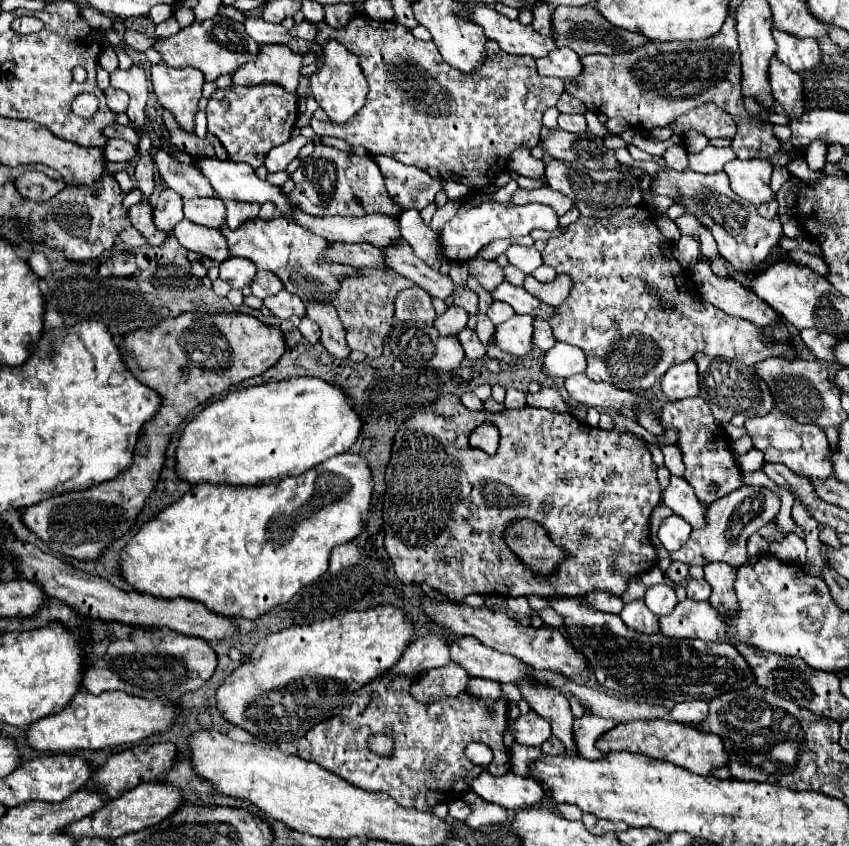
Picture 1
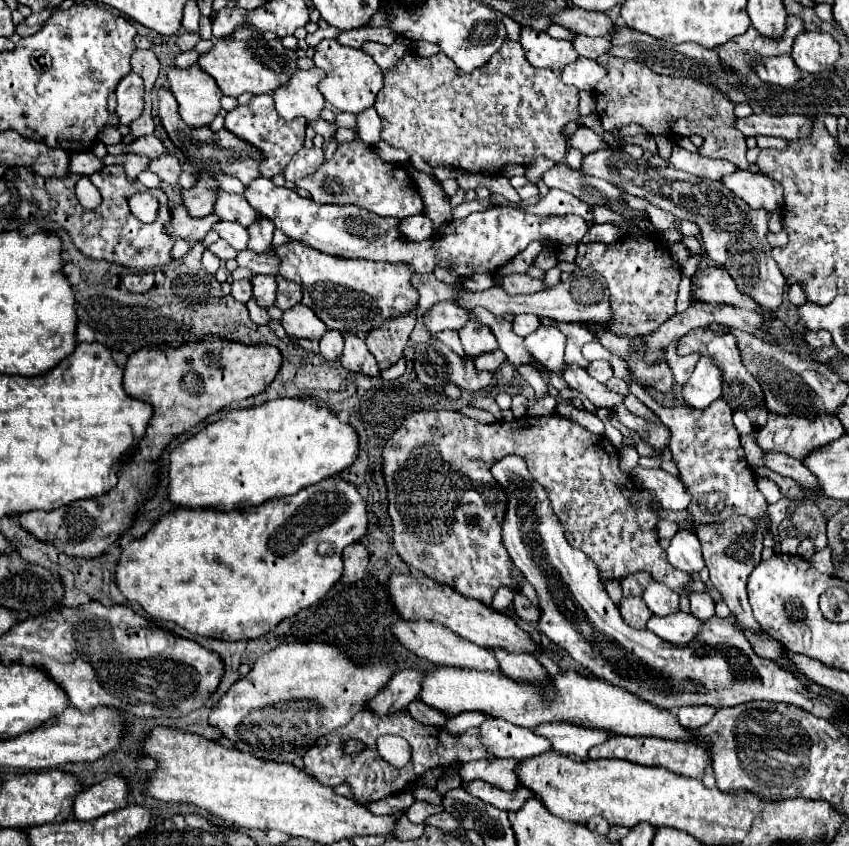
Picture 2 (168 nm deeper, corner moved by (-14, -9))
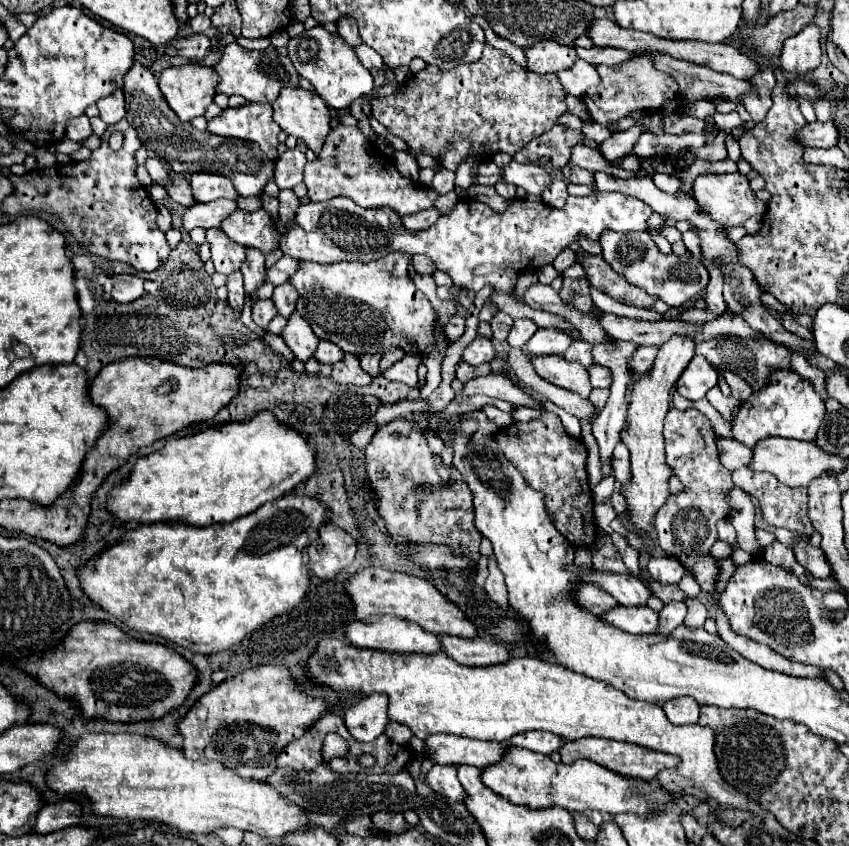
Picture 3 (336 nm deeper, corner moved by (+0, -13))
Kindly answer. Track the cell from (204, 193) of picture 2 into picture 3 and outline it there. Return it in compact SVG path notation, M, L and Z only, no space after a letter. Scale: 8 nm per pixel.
M194 172L192 174L192 190L196 192L198 202L212 202L218 198L238 200L238 192L226 176L210 174L210 172Z

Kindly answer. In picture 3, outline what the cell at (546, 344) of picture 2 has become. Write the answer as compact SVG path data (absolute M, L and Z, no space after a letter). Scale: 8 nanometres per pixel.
M538 328L536 334L528 340L526 344L526 352L528 354L564 354L568 350L568 346L572 344L572 336L560 328Z

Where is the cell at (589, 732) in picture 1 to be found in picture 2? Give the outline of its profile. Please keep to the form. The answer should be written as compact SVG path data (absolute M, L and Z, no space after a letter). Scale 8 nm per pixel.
M568 722L538 724L534 732L546 736L552 742L556 752L576 754L582 760L588 758L588 752L592 746L598 746L614 736L614 732L606 728L586 728L586 726L576 726Z

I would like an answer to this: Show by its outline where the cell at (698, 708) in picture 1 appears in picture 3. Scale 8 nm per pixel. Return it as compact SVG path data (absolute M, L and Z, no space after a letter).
M680 696L680 698L672 698L666 704L662 704L668 720L672 724L696 724L698 722L698 714L700 714L700 704L696 704L696 700L688 698L688 696Z

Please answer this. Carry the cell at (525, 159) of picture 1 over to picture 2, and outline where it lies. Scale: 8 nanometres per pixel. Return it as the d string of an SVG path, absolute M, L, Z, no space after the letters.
M554 188L548 190L548 194L538 204L522 207L521 209L532 214L542 214L542 216L548 216L548 214L558 214L558 216L562 216L562 214L578 214L588 224L594 224L588 204L582 204L576 198L572 198L568 192L554 190Z

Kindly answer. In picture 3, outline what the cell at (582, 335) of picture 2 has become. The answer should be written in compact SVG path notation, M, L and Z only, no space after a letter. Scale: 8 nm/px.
M576 340L576 344L572 344L572 348L568 348L568 352L564 354L564 360L568 362L580 362L582 366L592 366L594 364L594 358L592 358L592 346L582 342L582 340Z

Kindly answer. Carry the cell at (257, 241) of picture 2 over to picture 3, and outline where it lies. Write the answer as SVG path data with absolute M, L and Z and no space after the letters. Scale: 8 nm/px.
M252 248L246 250L246 262L242 268L242 276L244 276L244 292L248 298L252 298L256 294L256 290L264 284L264 278L266 278L262 252L256 252Z

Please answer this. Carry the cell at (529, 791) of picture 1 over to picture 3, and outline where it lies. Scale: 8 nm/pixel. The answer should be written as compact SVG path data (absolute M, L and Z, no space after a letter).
M432 766L432 770L426 774L426 780L424 780L436 794L440 796L448 796L450 800L464 800L464 790L460 788L460 782L456 778L456 768L454 766Z

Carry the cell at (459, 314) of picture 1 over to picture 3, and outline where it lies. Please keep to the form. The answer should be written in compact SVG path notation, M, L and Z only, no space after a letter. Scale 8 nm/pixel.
M476 338L472 344L464 348L464 362L470 366L480 366L482 362L492 362L496 358L496 350L492 346L492 340L488 338Z

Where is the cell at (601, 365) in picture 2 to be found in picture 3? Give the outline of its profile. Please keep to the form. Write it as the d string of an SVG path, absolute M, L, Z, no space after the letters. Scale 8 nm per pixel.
M592 364L588 368L588 374L590 374L590 382L592 382L594 388L610 388L610 384L612 384L612 372L606 366Z

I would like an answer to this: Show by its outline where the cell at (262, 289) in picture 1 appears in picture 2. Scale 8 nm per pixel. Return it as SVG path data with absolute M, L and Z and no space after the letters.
M278 278L278 290L276 290L276 302L274 306L280 310L290 310L294 304L298 304L302 298L302 292L298 284Z

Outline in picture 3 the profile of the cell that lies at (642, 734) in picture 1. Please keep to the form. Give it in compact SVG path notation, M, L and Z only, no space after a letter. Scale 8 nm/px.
M578 738L578 740L568 740L560 750L560 760L562 764L570 764L578 758L588 758L624 778L634 778L634 780L652 780L656 774L664 768L674 768L678 764L678 758L672 754L664 752L654 752L648 748L642 748L638 744L628 744L628 742L616 742L616 740L606 740L606 738Z

